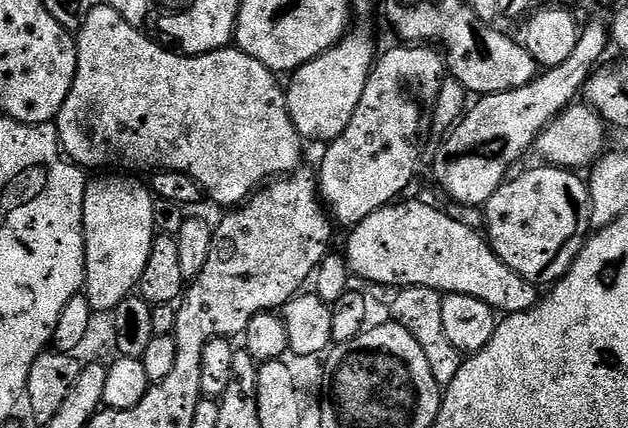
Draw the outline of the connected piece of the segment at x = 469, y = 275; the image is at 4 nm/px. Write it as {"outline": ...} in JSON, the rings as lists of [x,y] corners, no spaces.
{"outline":[[[397,201],[387,207],[378,209],[378,213],[370,213],[366,221],[357,223],[351,228],[348,239],[346,260],[348,270],[353,276],[365,279],[365,284],[381,283],[392,285],[397,289],[405,287],[424,286],[450,295],[465,295],[478,297],[478,301],[486,301],[492,310],[507,317],[514,313],[529,311],[538,302],[536,284],[518,277],[514,269],[510,269],[492,251],[487,238],[480,231],[466,229],[462,221],[454,221],[447,210],[439,211],[428,203],[404,203]]]}

